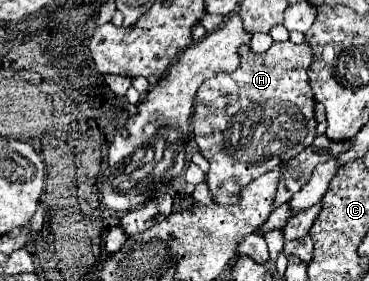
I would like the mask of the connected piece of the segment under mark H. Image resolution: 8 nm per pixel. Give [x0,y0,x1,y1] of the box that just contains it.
[193,42,315,204]

